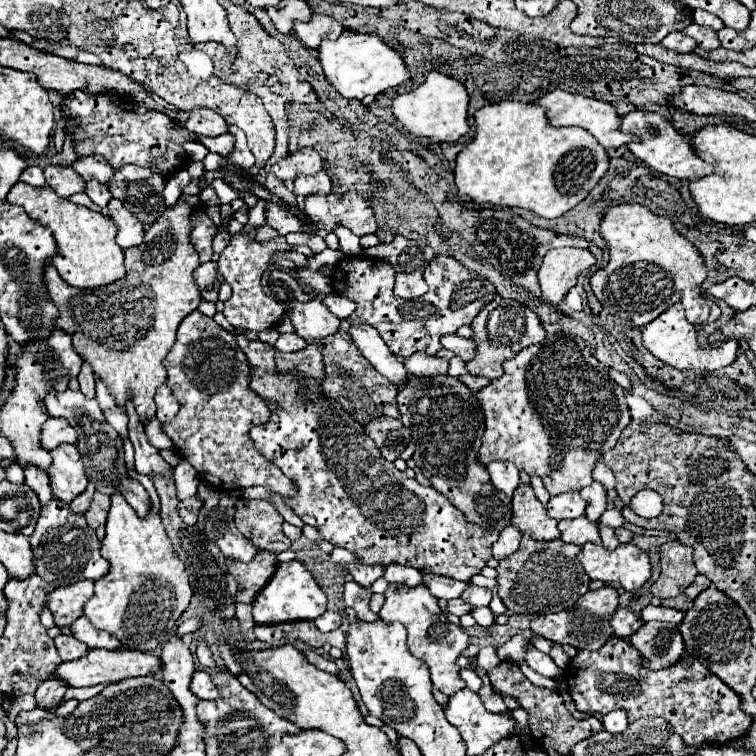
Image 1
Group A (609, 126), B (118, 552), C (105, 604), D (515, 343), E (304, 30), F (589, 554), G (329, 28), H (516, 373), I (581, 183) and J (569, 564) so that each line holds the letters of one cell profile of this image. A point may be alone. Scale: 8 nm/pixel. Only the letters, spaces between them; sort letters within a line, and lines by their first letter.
A
B C
D
E G
F
H
I
J

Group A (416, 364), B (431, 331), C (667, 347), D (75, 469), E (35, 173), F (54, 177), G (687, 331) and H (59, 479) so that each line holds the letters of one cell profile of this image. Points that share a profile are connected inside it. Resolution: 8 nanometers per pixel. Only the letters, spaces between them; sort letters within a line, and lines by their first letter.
A
B
C G
D H
E
F

